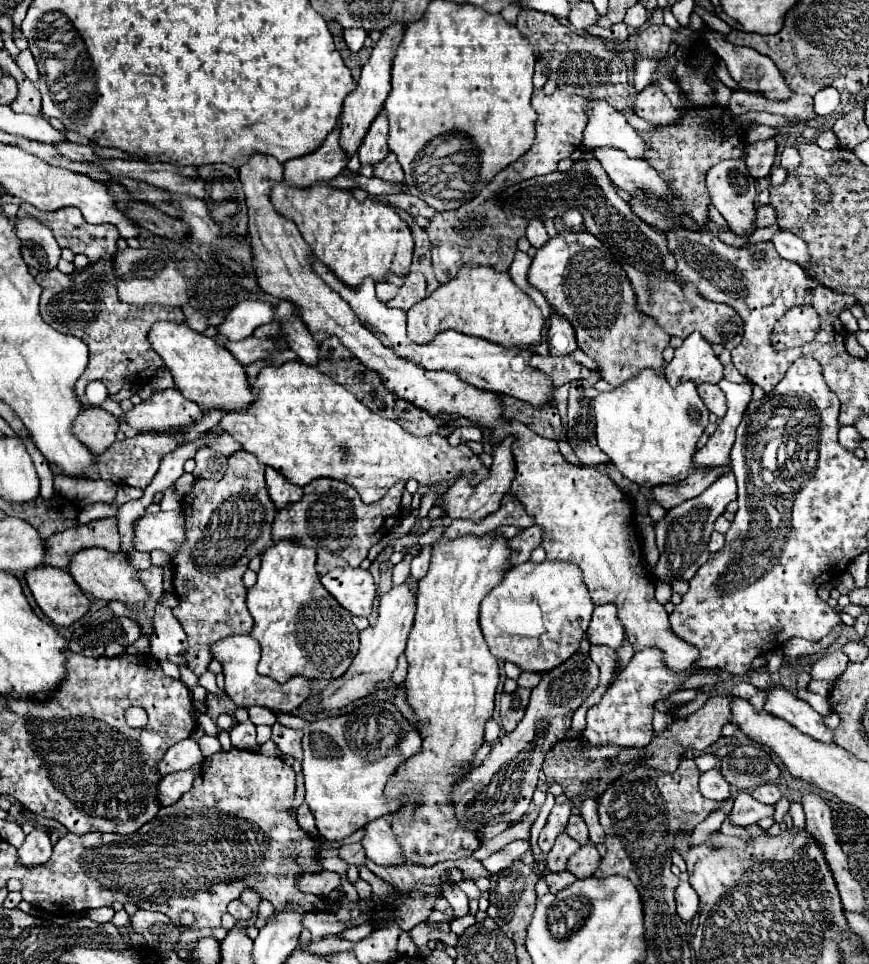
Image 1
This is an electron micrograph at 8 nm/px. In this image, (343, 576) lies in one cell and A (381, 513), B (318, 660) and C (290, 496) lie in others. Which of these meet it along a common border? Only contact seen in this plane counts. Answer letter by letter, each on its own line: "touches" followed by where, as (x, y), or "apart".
A: touches (340, 567)
B: touches (334, 597)
C: apart

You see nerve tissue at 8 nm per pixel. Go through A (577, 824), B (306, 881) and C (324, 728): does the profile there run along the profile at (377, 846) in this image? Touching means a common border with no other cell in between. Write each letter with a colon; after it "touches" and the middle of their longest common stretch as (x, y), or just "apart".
A: apart
B: apart
C: touches (374, 819)

